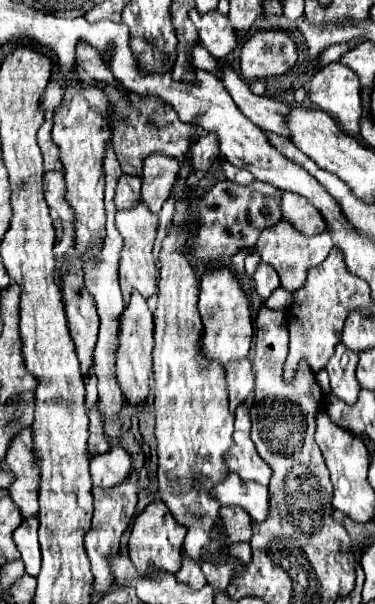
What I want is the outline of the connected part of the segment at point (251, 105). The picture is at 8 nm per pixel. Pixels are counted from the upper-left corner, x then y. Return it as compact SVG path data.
M224 64L222 70L222 82L242 114L266 132L290 138L290 130L286 130L286 114L290 114L290 106L266 96L252 94L248 84L230 66Z

